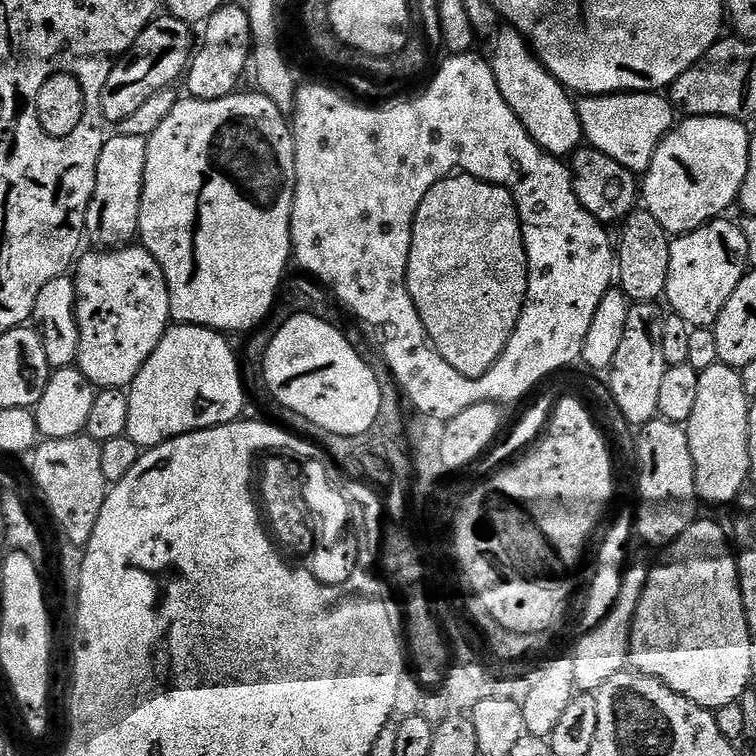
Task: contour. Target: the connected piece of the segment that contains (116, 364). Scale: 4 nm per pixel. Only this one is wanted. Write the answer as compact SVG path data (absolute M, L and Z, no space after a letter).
M142 246L91 251L85 251L74 268L80 331L75 367L97 389L127 389L170 327L172 311L166 278L162 266Z

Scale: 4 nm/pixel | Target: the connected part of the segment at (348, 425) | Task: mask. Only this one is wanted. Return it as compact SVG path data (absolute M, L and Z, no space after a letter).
M323 315L292 317L279 325L276 333L271 333L268 346L262 353L264 359L264 384L275 403L285 408L293 416L301 416L314 426L327 432L353 436L366 434L370 426L374 426L374 418L378 418L378 410L382 406L382 390L378 386L375 367L360 357L360 352L335 328L324 321Z

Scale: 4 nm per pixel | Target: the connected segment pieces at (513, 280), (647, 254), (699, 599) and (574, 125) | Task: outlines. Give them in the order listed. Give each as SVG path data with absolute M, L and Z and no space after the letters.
M453 174L426 190L412 227L408 289L429 342L466 378L482 378L506 350L528 293L528 255L520 215L507 188L473 176Z
M645 208L635 209L620 230L616 246L616 278L622 292L631 303L655 303L666 293L668 286L671 239L665 228Z
M698 518L674 543L667 545L667 552L669 560L664 560L661 564L653 563L649 567L646 588L642 590L638 610L632 619L632 629L628 638L628 664L635 671L646 674L650 678L658 678L666 686L670 686L670 690L682 694L682 698L690 698L690 702L703 708L715 710L737 703L742 698L744 691L750 687L751 680L748 679L753 679L754 674L750 670L750 630L746 627L746 610L742 610L742 590L738 590L738 570L729 533L726 531L725 525L723 528L722 525L715 524L712 520Z
M504 26L499 29L491 41L492 56L490 63L494 70L494 82L498 82L498 90L502 90L502 98L506 98L506 106L518 114L518 122L526 126L526 134L538 142L544 152L557 158L571 157L577 148L585 143L582 122L578 122L576 100L567 88L561 86L546 70L531 44L525 40L517 28Z

